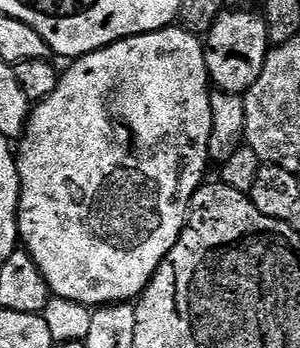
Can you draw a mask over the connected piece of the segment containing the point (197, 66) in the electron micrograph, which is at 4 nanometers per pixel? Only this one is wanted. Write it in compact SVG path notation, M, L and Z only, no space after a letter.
M173 25L163 31L151 31L149 35L132 35L103 47L100 51L91 51L82 55L71 64L67 72L61 74L58 89L50 93L41 103L35 104L28 112L28 124L24 134L18 140L16 168L20 178L20 208L16 214L16 224L20 230L19 242L23 250L34 257L34 265L42 269L46 277L49 292L55 298L66 301L78 301L91 307L106 307L135 300L154 277L158 265L174 249L182 233L184 223L188 220L188 206L197 189L205 182L210 160L208 144L211 133L211 97L210 80L204 56L205 44L183 26Z

